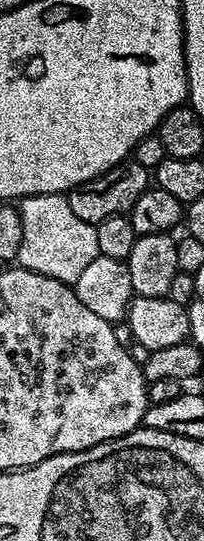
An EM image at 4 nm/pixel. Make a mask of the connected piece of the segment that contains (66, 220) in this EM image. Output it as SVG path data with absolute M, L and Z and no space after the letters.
M34 194L32 198L22 199L17 209L23 229L17 262L22 269L74 284L83 269L100 254L95 226L80 220L63 194Z

